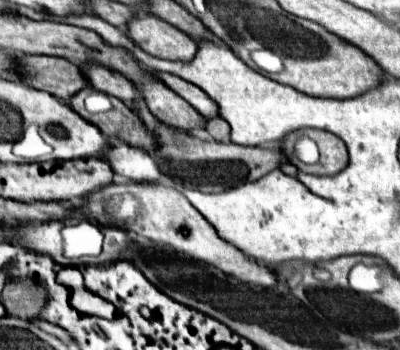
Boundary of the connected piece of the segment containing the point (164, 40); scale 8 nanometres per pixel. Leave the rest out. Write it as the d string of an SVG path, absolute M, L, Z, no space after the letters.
M142 10L134 12L134 18L126 26L126 34L144 52L158 58L192 60L196 54L196 42L188 34Z

